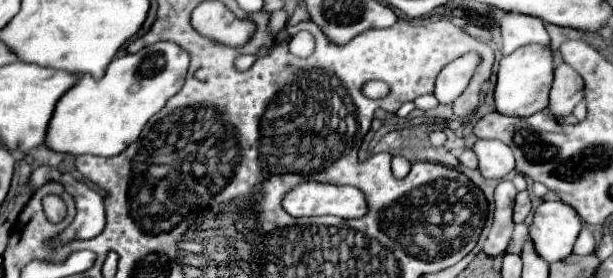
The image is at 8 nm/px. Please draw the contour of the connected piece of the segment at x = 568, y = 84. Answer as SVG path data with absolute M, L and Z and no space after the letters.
M561 63L555 69L555 81L549 97L551 117L561 121L567 115L571 115L575 105L583 99L583 87L583 77L577 75L577 71L571 65Z

